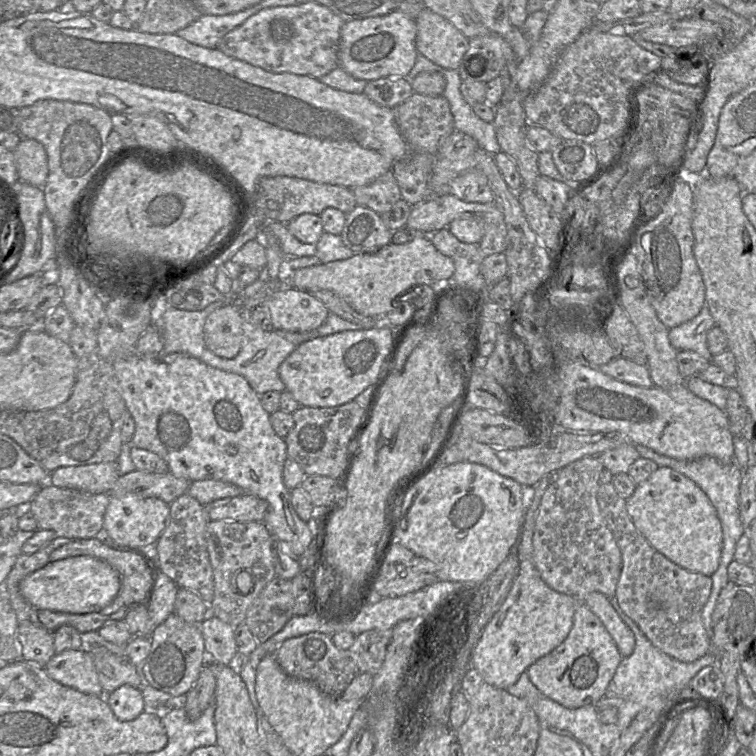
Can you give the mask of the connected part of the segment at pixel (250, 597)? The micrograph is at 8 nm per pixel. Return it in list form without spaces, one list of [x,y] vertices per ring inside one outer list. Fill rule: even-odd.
[[[218,520],[208,521],[205,540],[214,580],[214,597],[208,605],[209,614],[235,628],[245,621],[250,605],[266,584],[276,577],[271,549],[272,534],[264,522]],[[243,570],[252,575],[249,583],[252,591],[246,595],[240,594],[236,585],[236,577]]]

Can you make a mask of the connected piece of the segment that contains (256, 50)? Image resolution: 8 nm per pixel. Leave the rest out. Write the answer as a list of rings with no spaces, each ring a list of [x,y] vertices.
[[[313,1],[265,8],[228,32],[217,49],[272,73],[292,73],[319,79],[339,66],[338,47],[344,23],[329,8]]]

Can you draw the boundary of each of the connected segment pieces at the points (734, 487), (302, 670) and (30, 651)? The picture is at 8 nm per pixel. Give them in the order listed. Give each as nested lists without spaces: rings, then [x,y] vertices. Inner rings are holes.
[[[734,436],[735,463],[731,464],[723,464],[716,458],[711,456],[703,456],[694,460],[679,460],[665,455],[661,455],[655,452],[654,450],[642,445],[636,445],[636,449],[640,457],[653,460],[659,467],[669,467],[693,480],[705,492],[705,494],[708,496],[711,503],[717,510],[723,534],[722,553],[719,567],[711,576],[712,590],[709,599],[702,610],[703,626],[707,632],[708,637],[712,639],[712,614],[714,612],[716,602],[721,590],[729,582],[728,566],[730,562],[734,560],[736,544],[740,537],[747,532],[747,528],[744,526],[740,519],[739,495],[742,471],[751,463],[750,442],[748,442],[741,436]]]
[[[373,629],[355,636],[353,645],[341,650],[334,645],[330,636],[311,632],[285,640],[272,654],[287,675],[314,683],[323,693],[338,697],[357,676],[363,673],[374,676],[379,672],[391,639],[392,629]]]
[[[21,622],[18,626],[17,640],[20,648],[20,659],[45,667],[56,654],[53,632],[44,626],[30,622]]]

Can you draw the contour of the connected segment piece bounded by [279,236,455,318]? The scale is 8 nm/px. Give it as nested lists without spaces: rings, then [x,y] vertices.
[[[430,236],[416,238],[405,244],[388,244],[375,252],[356,253],[346,260],[286,271],[287,257],[280,266],[282,288],[301,291],[329,290],[342,297],[352,308],[367,317],[381,318],[406,291],[417,285],[441,288],[455,272],[454,261],[443,255],[430,240]]]

